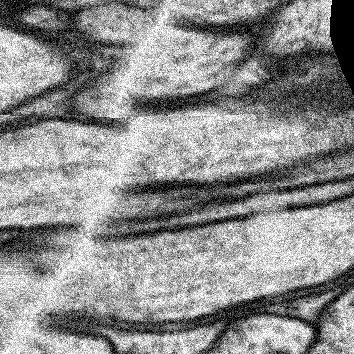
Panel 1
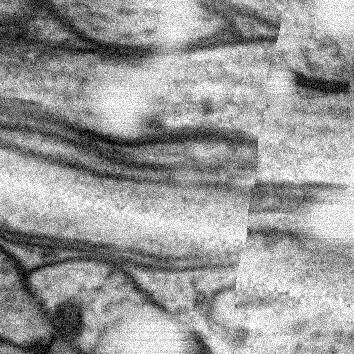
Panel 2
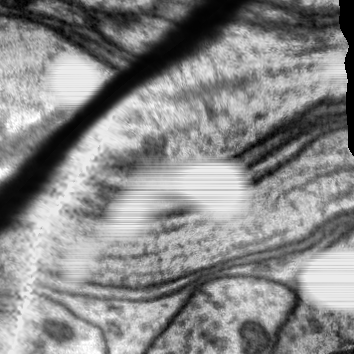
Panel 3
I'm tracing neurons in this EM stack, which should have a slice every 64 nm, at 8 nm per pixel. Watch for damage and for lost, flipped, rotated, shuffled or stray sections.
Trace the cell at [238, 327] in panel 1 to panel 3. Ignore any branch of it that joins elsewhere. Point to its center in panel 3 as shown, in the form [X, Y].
[227, 322]

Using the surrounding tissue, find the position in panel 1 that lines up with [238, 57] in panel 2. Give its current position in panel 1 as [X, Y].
[98, 138]

